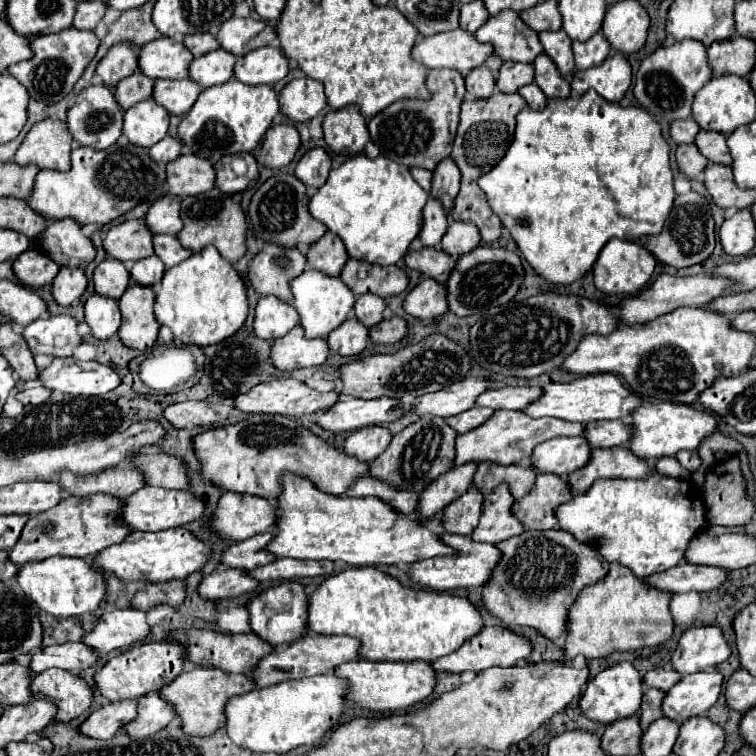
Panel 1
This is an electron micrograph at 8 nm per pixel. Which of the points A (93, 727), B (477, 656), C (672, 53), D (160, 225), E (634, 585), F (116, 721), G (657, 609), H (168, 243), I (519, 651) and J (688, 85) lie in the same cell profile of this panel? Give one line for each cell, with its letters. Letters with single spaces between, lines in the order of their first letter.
A F
B I
C J
D
E G
H

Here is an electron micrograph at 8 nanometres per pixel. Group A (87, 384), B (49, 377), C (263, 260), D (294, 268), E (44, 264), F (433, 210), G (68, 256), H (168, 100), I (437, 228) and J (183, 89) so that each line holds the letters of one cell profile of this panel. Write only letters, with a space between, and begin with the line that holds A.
A B
C D
E
F I
G
H J

